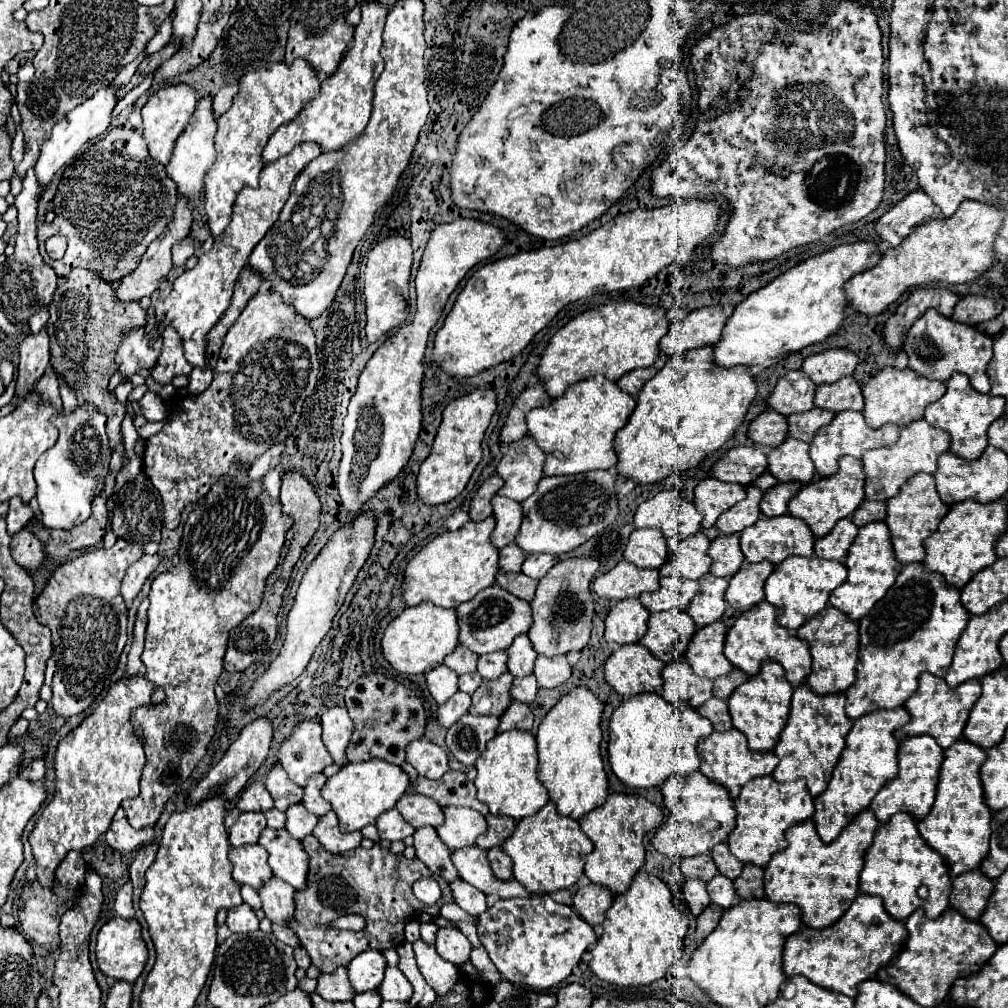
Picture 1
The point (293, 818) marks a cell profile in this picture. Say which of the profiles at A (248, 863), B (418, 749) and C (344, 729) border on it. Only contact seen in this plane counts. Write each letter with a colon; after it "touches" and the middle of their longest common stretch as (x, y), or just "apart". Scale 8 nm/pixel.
A: apart
B: apart
C: apart

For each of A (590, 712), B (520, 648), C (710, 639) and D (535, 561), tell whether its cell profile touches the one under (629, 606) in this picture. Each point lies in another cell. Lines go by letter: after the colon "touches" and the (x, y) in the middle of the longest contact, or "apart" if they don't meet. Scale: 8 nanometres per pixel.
A: apart
B: apart
C: apart
D: apart

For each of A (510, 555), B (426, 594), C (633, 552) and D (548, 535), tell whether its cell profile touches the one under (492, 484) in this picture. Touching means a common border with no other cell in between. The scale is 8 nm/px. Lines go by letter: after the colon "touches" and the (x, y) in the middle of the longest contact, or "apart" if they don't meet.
A: apart
B: touches (480, 521)
C: apart
D: apart

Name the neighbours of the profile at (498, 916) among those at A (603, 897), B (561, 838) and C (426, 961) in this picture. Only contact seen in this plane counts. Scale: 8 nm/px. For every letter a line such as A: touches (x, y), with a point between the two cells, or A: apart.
A: touches (581, 917)
B: touches (539, 893)
C: apart

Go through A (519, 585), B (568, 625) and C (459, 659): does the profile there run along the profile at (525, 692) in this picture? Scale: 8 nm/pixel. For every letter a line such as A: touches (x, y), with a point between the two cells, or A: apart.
A: apart
B: apart
C: apart

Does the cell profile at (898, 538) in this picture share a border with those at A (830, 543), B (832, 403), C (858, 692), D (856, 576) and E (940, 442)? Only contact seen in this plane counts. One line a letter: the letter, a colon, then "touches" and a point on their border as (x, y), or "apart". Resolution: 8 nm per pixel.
A: apart
B: apart
C: touches (912, 562)
D: touches (891, 543)
E: touches (906, 481)

